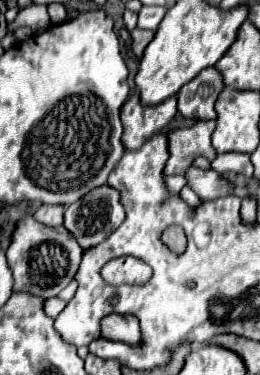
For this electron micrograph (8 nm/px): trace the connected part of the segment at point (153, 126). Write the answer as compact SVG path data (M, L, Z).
M133 93L125 107L121 109L121 121L123 121L123 145L127 151L137 151L145 141L149 141L153 135L157 135L161 129L165 129L173 117L177 115L177 99L169 97L167 101L145 107L139 101L139 95Z

